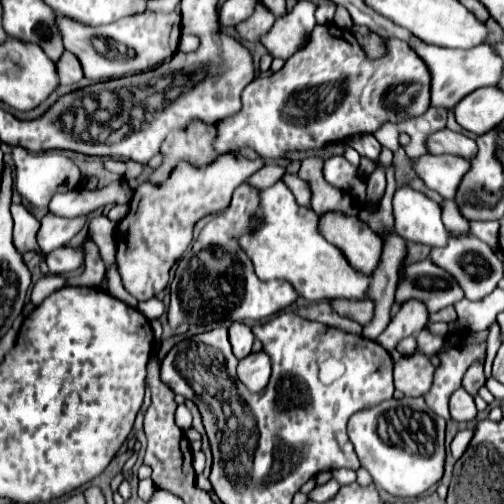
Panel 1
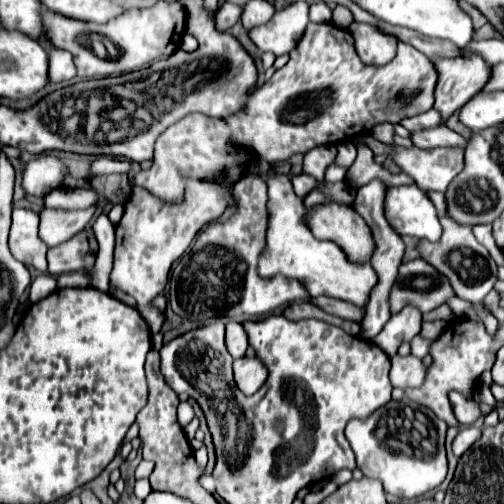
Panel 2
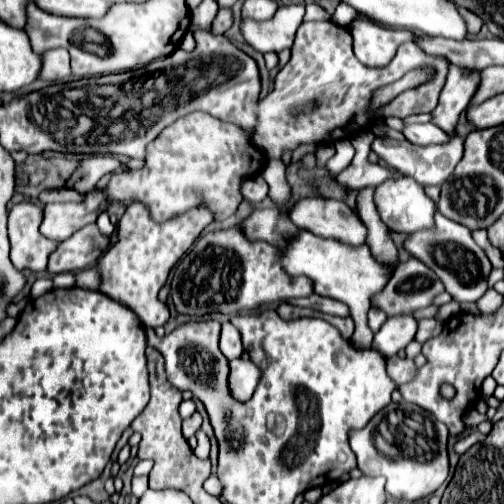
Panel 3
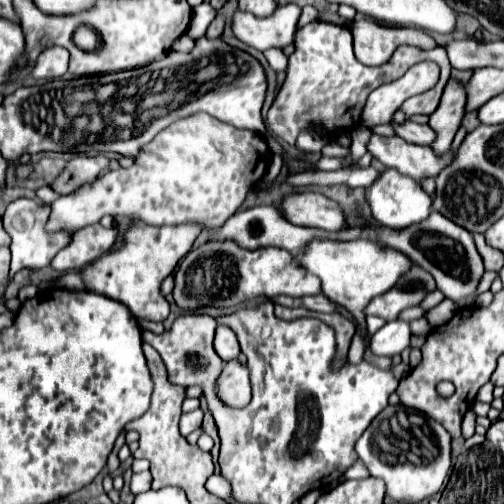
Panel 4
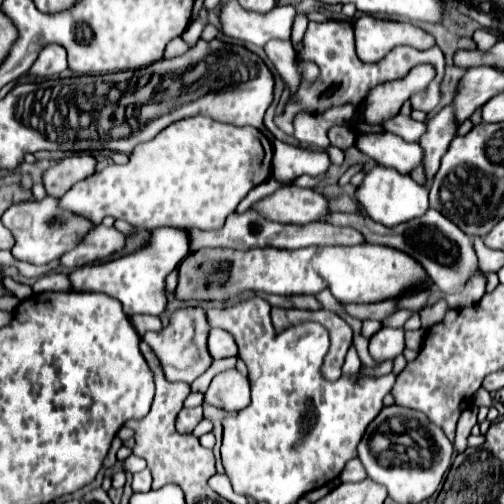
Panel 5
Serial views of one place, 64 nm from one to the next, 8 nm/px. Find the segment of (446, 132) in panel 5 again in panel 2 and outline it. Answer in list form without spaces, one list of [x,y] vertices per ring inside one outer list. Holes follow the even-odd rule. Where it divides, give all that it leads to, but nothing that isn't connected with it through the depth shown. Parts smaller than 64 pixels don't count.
[[[432,58],[440,74],[436,86],[436,104],[444,124],[464,106],[474,94],[478,94],[490,80],[490,66],[480,58]]]

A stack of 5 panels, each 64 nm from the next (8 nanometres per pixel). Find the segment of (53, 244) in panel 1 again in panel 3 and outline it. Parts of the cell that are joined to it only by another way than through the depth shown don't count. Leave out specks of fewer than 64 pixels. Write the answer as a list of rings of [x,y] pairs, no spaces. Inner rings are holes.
[[[192,112],[164,128],[160,136],[148,144],[146,160],[140,170],[112,174],[104,190],[86,192],[82,202],[46,204],[40,232],[52,240],[66,240],[76,230],[96,222],[96,218],[106,212],[112,202],[120,202],[124,208],[140,202],[148,208],[156,222],[170,220],[172,216],[204,204],[212,208],[214,222],[222,222],[230,218],[244,200],[244,196],[240,196],[240,184],[248,180],[248,176],[260,174],[266,162],[266,154],[252,144],[246,130],[210,114]]]

